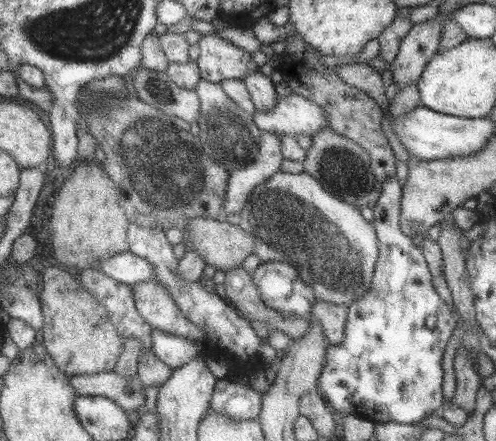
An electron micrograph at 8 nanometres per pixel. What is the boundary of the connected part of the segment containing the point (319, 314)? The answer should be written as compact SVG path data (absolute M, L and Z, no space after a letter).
M318 299L312 303L310 309L310 315L320 322L324 338L330 345L342 343L347 312L348 306L344 304L333 305Z

